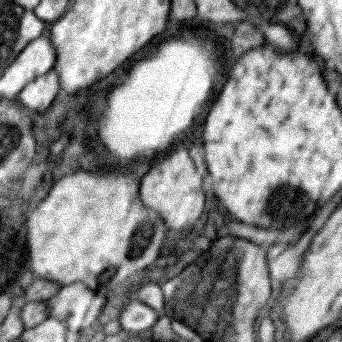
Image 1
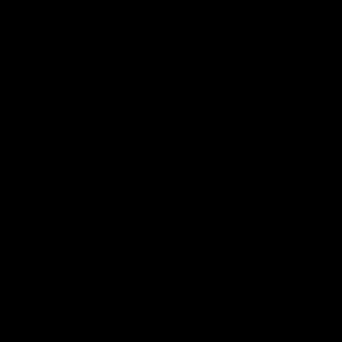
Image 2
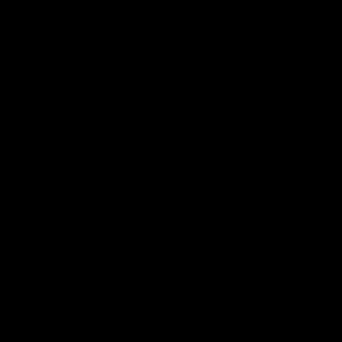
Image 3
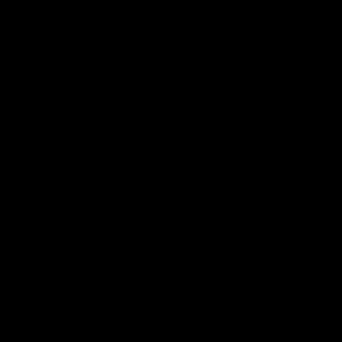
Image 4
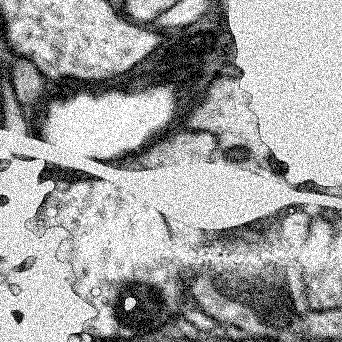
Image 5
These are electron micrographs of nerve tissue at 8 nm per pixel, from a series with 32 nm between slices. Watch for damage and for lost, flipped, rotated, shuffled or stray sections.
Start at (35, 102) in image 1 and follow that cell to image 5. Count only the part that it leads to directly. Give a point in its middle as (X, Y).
(191, 8)

